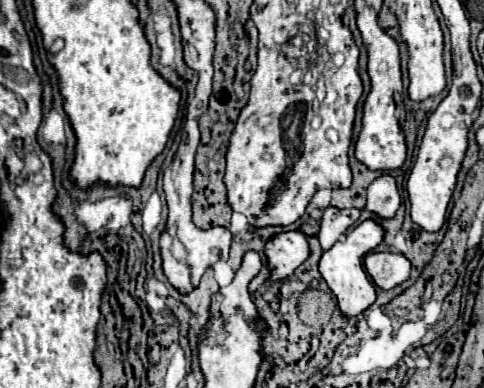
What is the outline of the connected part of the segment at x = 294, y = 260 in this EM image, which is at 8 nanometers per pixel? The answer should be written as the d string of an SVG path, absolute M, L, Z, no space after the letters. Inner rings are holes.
M300 229L278 233L266 241L264 255L270 269L268 281L282 281L290 277L309 256L306 235Z

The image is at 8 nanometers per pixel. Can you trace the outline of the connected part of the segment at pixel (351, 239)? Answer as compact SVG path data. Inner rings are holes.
M366 219L362 223L358 223L350 233L344 235L344 239L338 239L328 251L322 251L318 269L320 275L324 277L326 285L336 295L338 301L338 309L342 311L342 315L346 317L346 321L352 325L352 331L356 331L354 321L374 303L376 299L376 291L372 287L372 283L368 281L368 276L364 268L364 257L374 251L374 247L378 247L384 239L384 229L380 223L376 223L374 219Z

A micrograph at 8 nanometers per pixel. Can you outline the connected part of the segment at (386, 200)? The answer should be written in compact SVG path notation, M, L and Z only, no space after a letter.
M382 175L372 181L366 189L366 205L364 209L376 213L382 219L390 219L396 215L400 207L400 193L392 175Z

